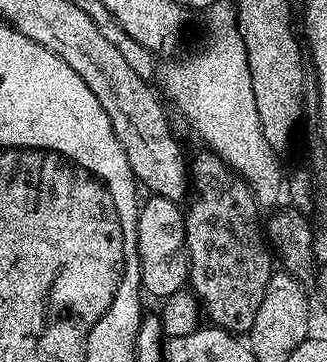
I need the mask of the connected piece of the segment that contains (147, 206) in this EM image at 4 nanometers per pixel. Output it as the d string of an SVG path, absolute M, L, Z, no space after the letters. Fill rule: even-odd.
M159 195L143 198L138 208L133 242L136 244L136 254L140 257L142 291L147 296L155 295L158 301L163 301L187 286L190 258L186 252L186 216L175 200Z

